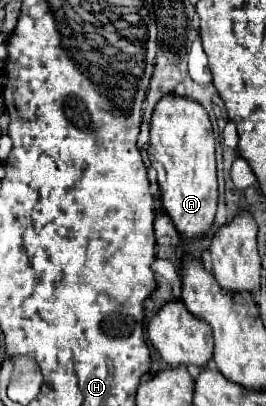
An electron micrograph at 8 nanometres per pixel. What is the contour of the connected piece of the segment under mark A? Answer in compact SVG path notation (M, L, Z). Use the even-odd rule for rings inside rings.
M163 96L151 118L149 162L157 170L163 210L175 230L185 240L203 238L217 212L217 170L215 170L215 136L205 110L187 98Z

